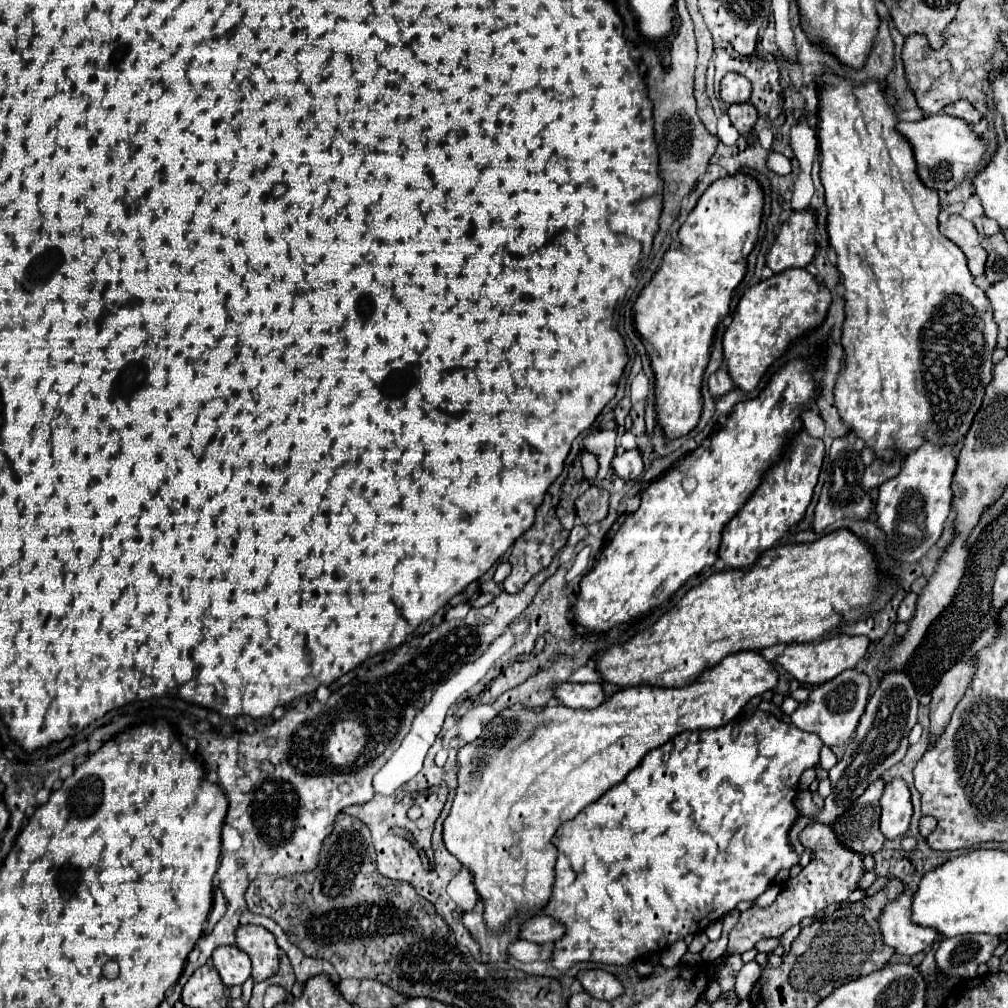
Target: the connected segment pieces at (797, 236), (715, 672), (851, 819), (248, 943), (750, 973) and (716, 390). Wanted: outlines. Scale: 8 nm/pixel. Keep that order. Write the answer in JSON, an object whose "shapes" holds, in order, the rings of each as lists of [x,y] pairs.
{"shapes":[[[[812,210],[792,212],[782,224],[768,256],[766,266],[772,272],[788,268],[806,268],[816,252],[816,220]]],[[[744,650],[744,652],[736,652],[728,658],[724,658],[716,668],[704,672],[696,682],[692,682],[690,686],[682,686],[682,688],[658,688],[658,686],[636,686],[636,688],[624,688],[614,692],[608,700],[604,700],[598,708],[594,710],[574,710],[574,708],[566,708],[566,706],[544,706],[544,708],[524,708],[520,704],[504,708],[494,720],[490,720],[482,734],[466,744],[464,748],[458,750],[458,786],[456,786],[456,794],[454,794],[454,802],[450,808],[448,818],[444,820],[444,846],[446,850],[456,856],[456,860],[472,874],[474,878],[474,886],[478,896],[484,902],[484,922],[488,924],[490,930],[502,930],[512,918],[530,918],[536,912],[542,912],[544,906],[548,904],[550,896],[552,896],[552,888],[554,888],[554,866],[556,866],[556,856],[558,850],[552,844],[552,838],[558,830],[560,824],[572,820],[580,810],[584,810],[588,804],[592,804],[594,800],[598,800],[606,790],[610,790],[614,784],[622,782],[630,770],[634,770],[642,758],[654,750],[660,748],[662,744],[666,744],[668,740],[672,740],[676,734],[686,732],[686,730],[706,730],[706,728],[718,728],[728,724],[734,716],[738,716],[738,712],[748,704],[748,700],[752,700],[754,696],[760,696],[768,690],[774,690],[778,684],[778,672],[774,670],[774,666],[764,660],[764,656],[760,652],[754,650]]],[[[878,778],[850,806],[848,814],[834,822],[834,830],[840,842],[844,842],[850,850],[860,852],[862,856],[878,852],[884,844],[884,836],[876,826],[876,814],[880,814],[882,794],[884,794],[884,780]]],[[[244,924],[236,930],[236,946],[250,956],[254,982],[276,974],[280,948],[276,946],[272,932],[256,924]]],[[[756,962],[744,964],[742,970],[740,970],[738,976],[736,976],[734,996],[736,996],[738,1000],[746,1000],[748,994],[750,994],[750,990],[752,990],[752,986],[754,986],[754,982],[756,982],[756,978],[760,978],[760,974],[762,974],[762,970],[760,970],[760,966],[758,966]]],[[[718,370],[718,372],[712,374],[710,380],[708,380],[708,390],[710,390],[710,396],[712,396],[712,398],[722,398],[722,396],[728,394],[732,388],[734,388],[734,384],[732,384],[732,380],[730,380],[730,376],[728,376],[726,370]]]]}

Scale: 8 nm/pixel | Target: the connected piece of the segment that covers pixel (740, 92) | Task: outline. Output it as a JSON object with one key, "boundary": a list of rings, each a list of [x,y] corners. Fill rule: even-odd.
{"boundary":[[[730,72],[722,78],[720,84],[720,98],[728,104],[736,104],[736,102],[748,102],[752,94],[752,84],[748,78],[744,78],[742,74]]]}

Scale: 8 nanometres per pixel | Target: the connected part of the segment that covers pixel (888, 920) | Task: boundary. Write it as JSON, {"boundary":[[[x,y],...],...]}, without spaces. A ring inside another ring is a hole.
{"boundary":[[[908,892],[888,902],[878,916],[878,926],[884,936],[884,942],[892,946],[898,954],[906,956],[926,950],[938,936],[936,930],[914,924],[910,916],[912,916],[912,894]]]}

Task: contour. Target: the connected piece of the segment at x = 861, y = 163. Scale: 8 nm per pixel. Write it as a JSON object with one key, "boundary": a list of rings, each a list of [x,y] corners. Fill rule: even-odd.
{"boundary":[[[830,70],[822,74],[822,82],[818,86],[818,136],[820,136],[820,178],[826,190],[826,206],[828,206],[828,236],[830,244],[836,250],[836,266],[844,274],[844,298],[846,298],[846,320],[842,330],[842,344],[846,350],[846,366],[838,374],[838,382],[834,388],[836,408],[840,418],[846,422],[850,430],[860,436],[866,446],[874,448],[876,456],[890,460],[892,448],[898,446],[902,454],[916,450],[922,442],[930,440],[942,444],[944,440],[950,444],[960,444],[972,424],[974,414],[978,412],[984,396],[984,388],[992,378],[992,350],[996,346],[998,326],[992,318],[992,306],[988,296],[974,284],[974,276],[966,266],[966,258],[956,244],[946,240],[938,230],[938,214],[940,214],[940,198],[938,192],[926,188],[920,176],[916,174],[916,158],[910,142],[896,130],[898,114],[886,94],[884,84],[878,80],[868,80],[864,84],[854,84]]]}

